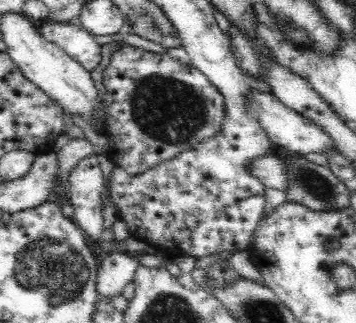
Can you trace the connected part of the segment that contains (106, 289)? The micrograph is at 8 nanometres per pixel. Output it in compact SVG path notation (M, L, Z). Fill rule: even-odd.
M111 252L99 260L96 289L99 296L115 298L132 282L136 268L141 265L136 257L125 252Z

